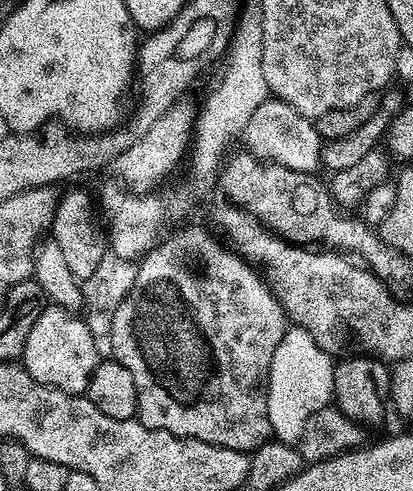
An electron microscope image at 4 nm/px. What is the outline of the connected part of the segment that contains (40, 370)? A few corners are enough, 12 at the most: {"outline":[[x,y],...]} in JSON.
{"outline":[[48,303],[22,364],[38,383],[84,395],[98,339],[83,316]]}

